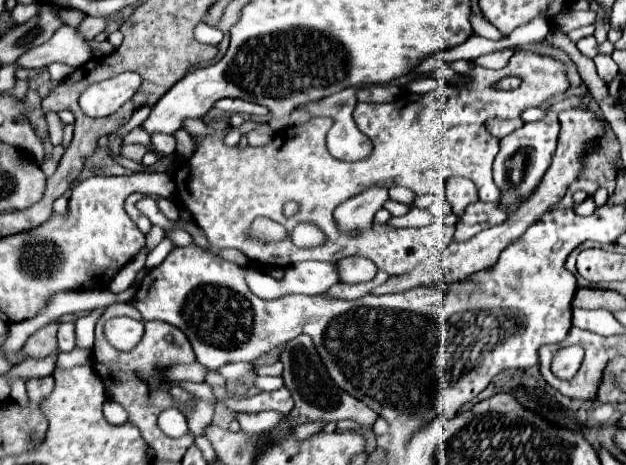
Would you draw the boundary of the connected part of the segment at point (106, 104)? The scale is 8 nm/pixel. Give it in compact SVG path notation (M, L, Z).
M122 72L114 78L92 84L80 96L80 108L88 116L94 116L94 118L110 116L124 102L128 102L136 94L138 88L140 88L140 74L138 72Z

